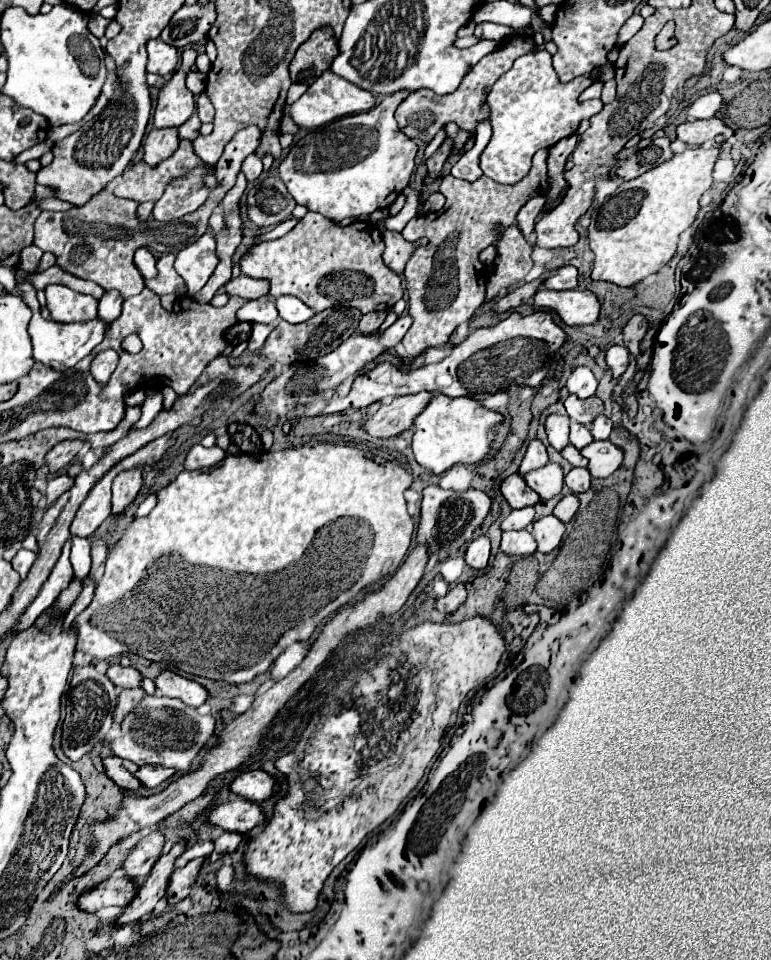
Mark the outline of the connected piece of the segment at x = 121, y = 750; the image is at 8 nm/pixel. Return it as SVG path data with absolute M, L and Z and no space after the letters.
M153 694L143 698L143 702L123 720L121 736L111 740L109 748L115 756L131 760L137 766L153 764L187 774L195 770L195 758L211 748L211 738L217 736L215 726L217 720L213 716L203 716L195 708L185 706L181 700Z

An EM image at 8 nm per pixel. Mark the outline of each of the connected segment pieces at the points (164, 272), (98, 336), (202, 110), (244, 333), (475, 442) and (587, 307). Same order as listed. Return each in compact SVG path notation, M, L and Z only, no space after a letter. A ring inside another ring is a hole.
M167 254L157 262L157 270L159 270L159 278L155 280L147 280L145 284L159 292L159 294L177 294L181 286L185 286L185 280L175 272L175 254Z
M21 284L23 301L31 308L33 318L29 324L29 334L31 334L31 342L33 342L33 358L53 370L67 370L73 368L79 360L83 360L93 346L97 346L103 340L105 334L105 324L95 318L91 322L79 322L79 324L59 324L59 322L47 322L41 318L40 304L36 297L36 292L29 284Z
M205 92L199 94L199 98L197 98L197 114L199 114L201 118L213 118L213 116L215 116L215 108L213 108L213 104L209 102L209 98L205 96Z
M239 322L239 324L235 324L231 330L227 330L227 340L231 340L231 344L233 346L237 346L239 342L243 342L243 340L247 340L251 334L251 326L253 324L249 324L249 322Z
M439 394L423 414L415 418L415 434L413 434L413 454L415 460L431 470L433 474L443 474L457 464L481 464L487 462L493 452L493 440L489 440L489 432L501 428L505 424L505 416L485 408L481 402L465 396L465 398L449 398Z
M541 288L535 294L537 308L551 308L555 310L567 326L587 326L597 324L601 314L599 298L589 290L545 290Z

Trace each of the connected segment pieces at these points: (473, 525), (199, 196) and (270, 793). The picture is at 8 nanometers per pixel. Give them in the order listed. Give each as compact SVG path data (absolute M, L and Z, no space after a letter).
M427 486L423 490L421 504L421 524L417 530L417 542L425 544L429 550L429 564L439 564L447 556L455 556L473 540L473 534L491 512L491 498L481 490L443 490L439 486Z
M195 170L191 176L175 180L175 184L171 184L171 188L167 188L163 198L155 204L153 218L159 222L169 222L195 212L209 196L207 188L203 188L201 176L203 170Z
M249 770L241 772L231 782L231 792L241 794L251 802L263 802L277 798L281 794L281 782L275 776L267 774L265 770Z

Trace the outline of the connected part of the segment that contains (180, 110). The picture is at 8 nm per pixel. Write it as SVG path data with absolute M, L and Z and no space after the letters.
M185 48L181 52L179 68L169 76L167 84L159 90L157 108L153 116L155 128L169 128L169 126L179 128L195 112L195 98L185 86L185 78L189 72L193 72L195 60L197 60L195 48Z

